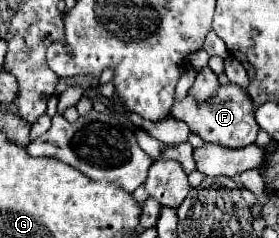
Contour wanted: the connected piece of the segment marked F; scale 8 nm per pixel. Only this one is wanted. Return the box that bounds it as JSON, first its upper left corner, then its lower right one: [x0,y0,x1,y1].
[190,83,260,149]

